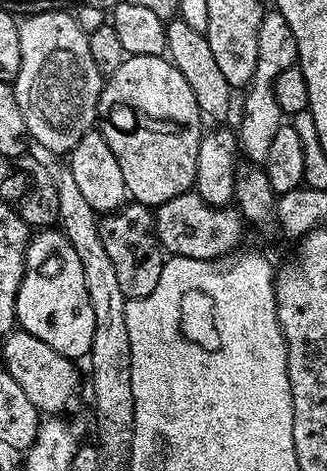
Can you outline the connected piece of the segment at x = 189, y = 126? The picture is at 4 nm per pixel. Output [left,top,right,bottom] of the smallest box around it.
[97,56,205,208]

